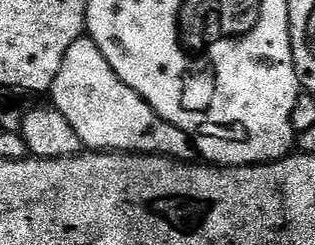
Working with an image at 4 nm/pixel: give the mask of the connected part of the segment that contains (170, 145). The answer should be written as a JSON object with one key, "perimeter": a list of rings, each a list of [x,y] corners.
{"perimeter":[[[90,36],[69,44],[69,52],[65,52],[65,60],[61,60],[57,80],[53,80],[51,85],[49,102],[59,109],[65,120],[69,120],[73,132],[77,132],[88,151],[122,152],[168,160],[187,160],[193,154],[192,139],[166,122],[140,94],[119,79]]]}

